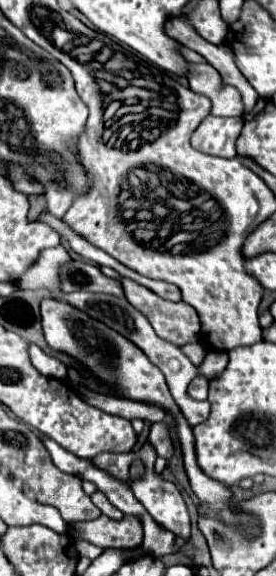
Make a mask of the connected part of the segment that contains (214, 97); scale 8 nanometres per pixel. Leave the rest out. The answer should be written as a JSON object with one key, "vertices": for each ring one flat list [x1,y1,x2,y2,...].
{"vertices":[[195,63,187,75,187,81,193,91,199,91,211,99,213,115,219,117,243,115,241,93,235,87,225,85,221,75,209,63]]}

